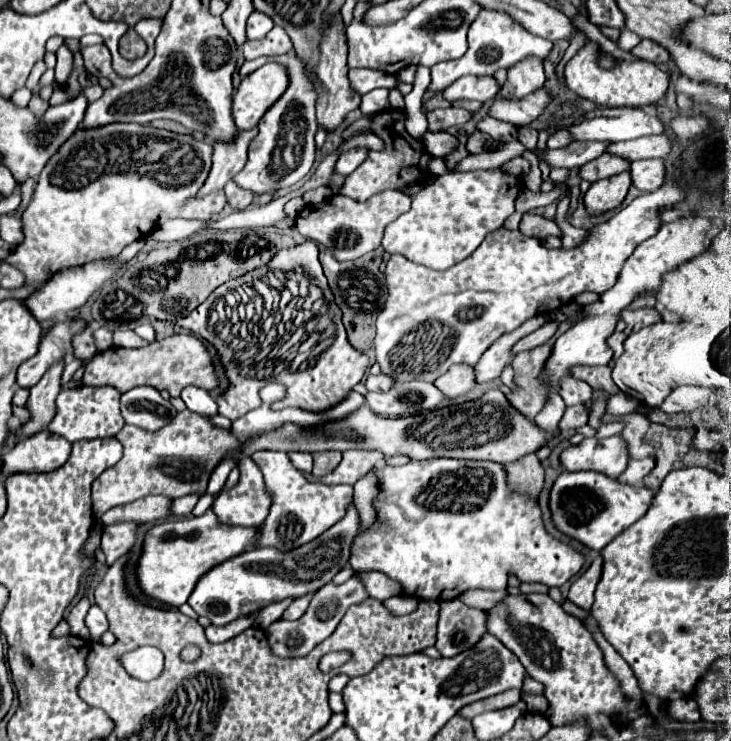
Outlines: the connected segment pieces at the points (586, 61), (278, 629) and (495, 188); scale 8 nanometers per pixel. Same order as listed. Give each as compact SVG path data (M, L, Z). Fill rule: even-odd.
M587 41L577 55L565 65L567 87L581 99L589 99L603 107L651 107L665 99L667 95L667 73L649 61L619 61L613 69L605 71L597 65L597 43Z
M351 577L347 583L343 585L333 585L333 583L327 583L327 587L321 587L309 609L305 611L305 615L297 621L287 621L287 619L279 619L275 623L271 623L267 629L265 629L265 635L267 635L267 641L269 641L269 647L271 647L271 653L277 655L277 657L305 657L307 653L311 653L315 649L315 645L319 645L321 641L325 641L337 627L337 623L341 621L341 617L345 615L345 611L355 605L361 603L363 599L367 599L369 595L365 593L363 585L359 583L357 577Z
M501 169L445 173L415 193L411 209L385 229L383 249L429 269L449 269L469 257L487 233L503 225L515 211L515 197L519 191L521 185L517 185L517 177Z

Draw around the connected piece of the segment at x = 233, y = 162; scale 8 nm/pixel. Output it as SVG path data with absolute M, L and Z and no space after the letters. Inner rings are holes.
M257 127L251 131L239 131L239 137L233 143L213 145L213 165L199 195L209 195L213 191L225 189L225 185L245 167L247 147L255 135L257 135Z

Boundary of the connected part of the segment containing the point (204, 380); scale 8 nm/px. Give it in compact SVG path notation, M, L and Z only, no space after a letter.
M171 335L163 341L155 341L143 349L121 349L111 347L107 351L97 353L87 365L83 375L85 385L113 385L121 393L137 387L137 385L153 385L159 391L167 389L171 397L179 397L183 387L195 385L201 389L217 387L217 377L213 373L211 357L195 335Z

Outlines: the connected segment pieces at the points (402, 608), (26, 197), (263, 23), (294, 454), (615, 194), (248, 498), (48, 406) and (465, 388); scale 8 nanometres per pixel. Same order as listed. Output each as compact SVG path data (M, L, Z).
M397 595L397 597L389 597L383 601L383 605L387 607L387 611L391 611L393 615L401 617L401 615L407 615L407 613L413 613L419 605L417 599L409 599L409 597L403 597L403 595Z
M28 179L21 187L20 187L20 191L22 194L22 201L20 203L20 205L18 206L18 208L16 209L16 217L21 217L21 212L24 211L24 209L29 205L32 195L33 195L33 191L35 188L35 184L36 182L33 179Z
M251 13L247 19L247 39L263 39L273 29L273 21L265 13Z
M291 451L291 453L287 453L287 455L289 455L291 463L293 463L295 467L299 467L299 471L303 471L303 473L309 473L309 471L311 471L311 467L313 467L311 455L307 455L307 453L303 453L303 451Z
M629 171L613 175L611 179L591 183L589 191L583 197L587 211L589 213L605 213L613 207L619 207L627 195L629 185L631 185L631 173Z
M251 457L239 461L239 471L239 483L215 499L213 511L221 523L257 527L267 517L271 499L265 491L263 475Z
M63 363L53 365L43 379L31 387L31 397L27 401L27 409L31 413L28 421L25 421L19 429L13 433L24 439L42 431L56 414L57 405L55 399L61 391L61 373L63 373Z
M455 365L451 367L445 375L441 375L435 385L449 397L459 397L469 393L477 381L475 381L475 369L473 367L465 367L465 365Z

